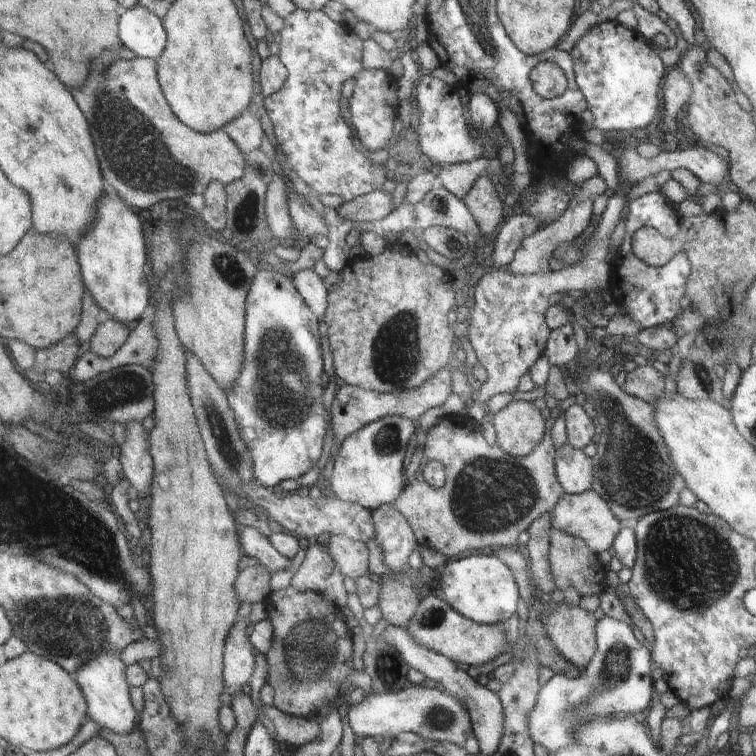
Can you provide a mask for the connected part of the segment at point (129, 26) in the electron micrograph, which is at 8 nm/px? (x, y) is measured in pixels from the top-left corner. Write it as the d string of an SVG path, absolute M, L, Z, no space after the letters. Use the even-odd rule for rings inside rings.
M141 4L122 16L122 42L138 57L158 61L166 50L166 41L165 19Z

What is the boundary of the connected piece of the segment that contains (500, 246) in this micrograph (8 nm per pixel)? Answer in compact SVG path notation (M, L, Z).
M526 214L510 216L505 226L498 232L498 236L494 238L494 258L487 260L486 264L496 264L498 268L502 264L509 265L513 261L515 251L521 247L521 242L544 224Z

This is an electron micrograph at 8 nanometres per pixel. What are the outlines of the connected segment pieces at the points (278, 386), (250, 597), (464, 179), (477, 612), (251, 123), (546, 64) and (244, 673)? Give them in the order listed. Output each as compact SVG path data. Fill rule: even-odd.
M261 266L249 288L245 319L245 344L242 376L227 392L230 408L235 412L239 431L253 462L253 474L258 483L276 486L286 478L300 478L320 458L326 430L330 429L330 414L322 404L322 344L319 320L295 287L293 277L281 271Z
M251 562L237 574L235 580L235 591L239 602L264 603L272 591L269 587L271 576L264 565Z
M478 157L478 160L442 166L436 177L439 184L454 196L462 200L471 191L476 179L486 173L488 160Z
M496 555L466 556L457 560L449 560L441 569L439 578L439 594L453 606L462 616L480 624L493 625L506 622L516 614L518 591L512 570L505 561Z
M252 112L239 116L230 123L226 123L223 129L246 155L253 150L260 149L264 131L260 121Z
M541 61L530 70L532 89L545 99L555 99L563 96L568 82L558 64L554 61Z
M249 619L237 620L229 631L224 652L224 682L232 696L242 691L254 670L254 648L248 638Z

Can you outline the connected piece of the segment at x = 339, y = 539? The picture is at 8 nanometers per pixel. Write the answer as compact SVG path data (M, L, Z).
M332 535L327 548L344 577L358 579L368 572L366 543L344 535Z

